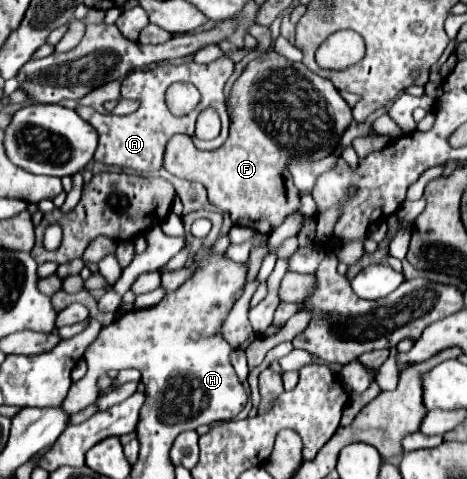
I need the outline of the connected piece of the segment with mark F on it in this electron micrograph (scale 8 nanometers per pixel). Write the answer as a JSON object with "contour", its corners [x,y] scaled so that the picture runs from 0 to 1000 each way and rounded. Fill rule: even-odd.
{"contour":[[[587,102],[570,106],[561,119],[527,136],[518,157],[493,186],[484,228],[493,240],[493,282],[475,307],[458,315],[433,315],[420,311],[409,286],[381,280],[355,303],[347,349],[385,374],[433,382],[445,395],[450,424],[463,436],[484,441],[501,470],[540,474],[557,486],[582,486],[608,461],[608,453],[642,436],[642,407],[638,395],[625,386],[612,340],[621,336],[621,328],[677,336],[711,324],[728,294],[728,282],[754,253],[754,228],[702,165],[668,152],[647,132],[617,127]]]}

